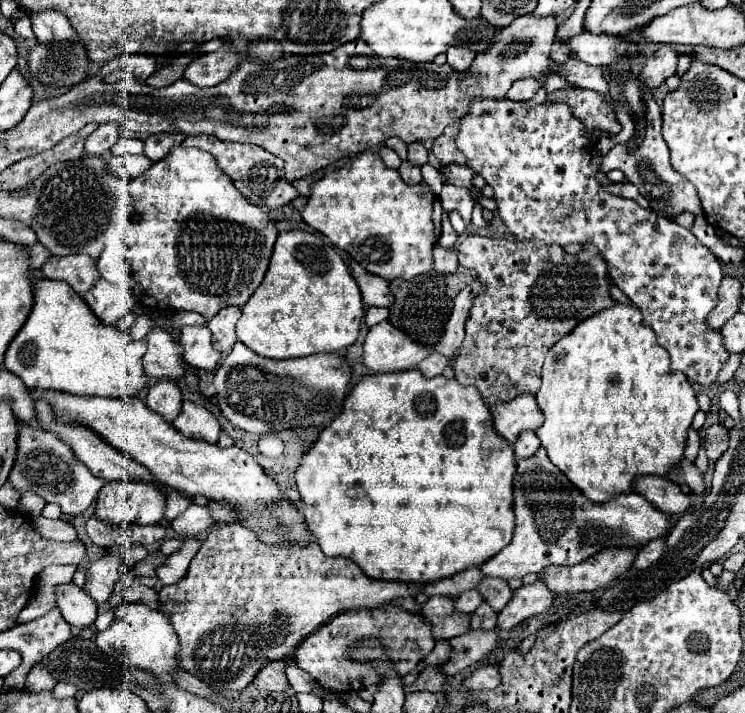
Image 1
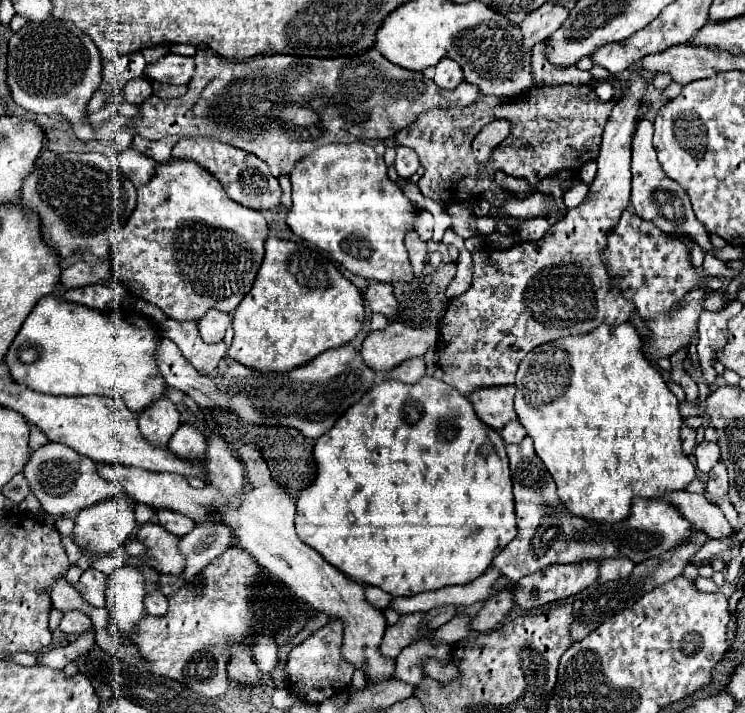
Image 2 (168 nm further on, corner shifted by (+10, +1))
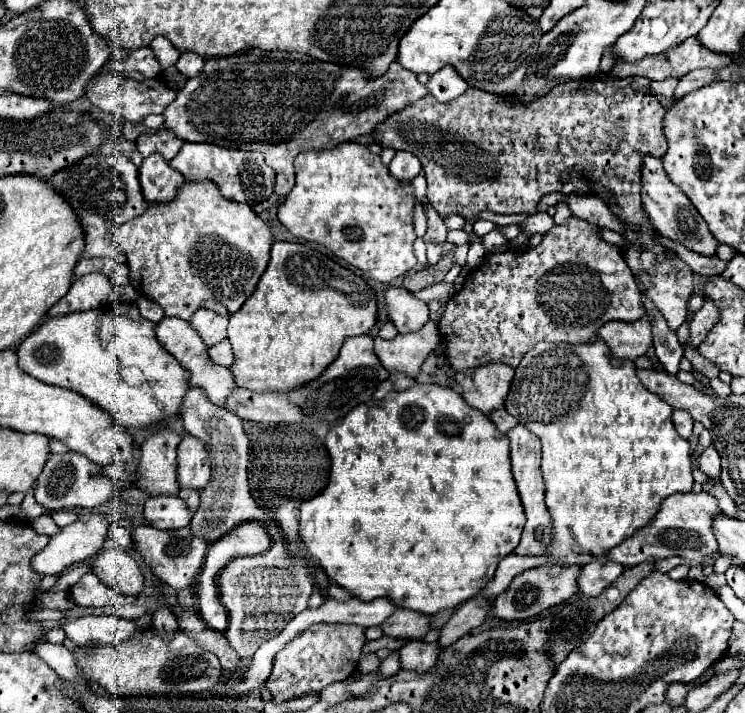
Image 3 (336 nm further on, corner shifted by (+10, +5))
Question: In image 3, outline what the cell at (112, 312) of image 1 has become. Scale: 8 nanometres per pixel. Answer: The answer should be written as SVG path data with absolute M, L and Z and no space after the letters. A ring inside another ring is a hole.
M86 274L86 276L72 282L66 296L60 298L60 302L54 304L48 310L48 314L50 316L60 316L60 314L92 310L92 308L106 310L112 305L108 302L112 290L114 290L114 286L112 286L108 276L104 276L104 274Z

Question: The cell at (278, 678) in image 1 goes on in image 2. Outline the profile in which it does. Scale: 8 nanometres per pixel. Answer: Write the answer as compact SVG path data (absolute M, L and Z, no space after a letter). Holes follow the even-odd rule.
M230 642L230 664L228 664L228 678L242 682L242 684L258 684L260 670L250 658L250 650L242 642Z

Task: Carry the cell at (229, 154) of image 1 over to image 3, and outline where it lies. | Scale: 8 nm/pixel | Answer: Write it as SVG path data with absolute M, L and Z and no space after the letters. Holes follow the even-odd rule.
M184 142L176 158L170 160L170 166L184 174L188 180L212 180L218 184L220 192L234 202L244 204L260 204L274 192L274 170L264 162L260 152L244 152L244 150L230 150L208 142Z

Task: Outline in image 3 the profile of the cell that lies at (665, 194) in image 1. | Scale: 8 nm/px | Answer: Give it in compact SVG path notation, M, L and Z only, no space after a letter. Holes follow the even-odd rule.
M644 156L642 162L642 206L648 214L650 224L666 238L672 238L676 242L682 242L688 250L694 250L698 254L716 254L716 238L712 238L706 222L696 214L692 202L688 202L688 196L672 182L668 182L668 176L664 174L662 160L656 156Z

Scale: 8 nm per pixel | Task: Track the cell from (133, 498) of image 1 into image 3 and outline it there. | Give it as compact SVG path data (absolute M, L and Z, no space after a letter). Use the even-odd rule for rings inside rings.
M94 512L80 514L76 522L72 522L70 526L62 528L56 536L52 536L52 542L48 542L48 546L32 558L32 568L36 572L40 572L42 576L60 574L66 568L96 556L104 548L104 542L108 540L108 534L110 534L110 522L108 522L106 514L94 514Z

